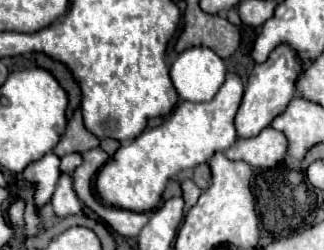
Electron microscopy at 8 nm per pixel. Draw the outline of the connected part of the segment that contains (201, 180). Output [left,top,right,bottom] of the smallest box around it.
[193,164,209,190]

